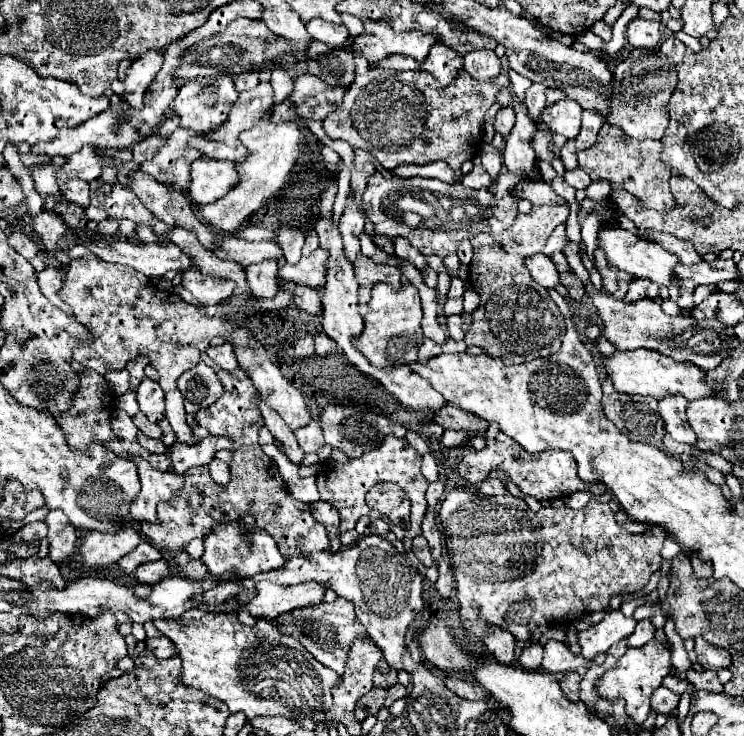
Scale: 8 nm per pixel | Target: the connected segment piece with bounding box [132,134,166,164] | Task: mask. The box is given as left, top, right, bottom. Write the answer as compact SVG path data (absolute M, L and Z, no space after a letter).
M152 134L148 136L146 140L142 140L140 144L136 144L132 148L132 154L134 154L134 162L136 164L142 164L146 160L152 160L156 156L156 152L166 144L166 138L164 136L158 136L158 134Z

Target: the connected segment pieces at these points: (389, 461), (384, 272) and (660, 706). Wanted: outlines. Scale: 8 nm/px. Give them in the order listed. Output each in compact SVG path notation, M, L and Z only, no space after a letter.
M386 436L384 444L374 448L372 452L366 452L360 458L346 458L340 450L334 450L330 460L324 462L318 470L320 498L330 502L338 510L338 514L340 514L340 532L352 530L360 516L370 514L370 508L366 506L364 496L370 490L370 486L374 486L378 482L396 482L402 490L406 490L406 494L410 496L410 502L412 502L410 530L412 530L414 536L420 534L420 522L426 514L424 492L426 492L430 482L420 472L420 456L416 454L416 450L404 438L400 440L400 438L394 438L394 436Z
M358 256L358 262L354 264L354 272L356 272L356 280L360 284L358 290L358 298L362 304L370 302L370 290L376 282L388 282L394 288L400 286L400 270L396 266L388 266L388 264L374 264L368 256Z
M658 688L652 696L652 710L658 714L668 714L678 706L678 700L680 700L678 694L670 692L668 688Z

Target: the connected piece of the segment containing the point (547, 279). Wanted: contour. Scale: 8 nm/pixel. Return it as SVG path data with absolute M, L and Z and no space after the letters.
M534 254L534 256L526 258L526 268L530 270L532 278L538 284L542 284L544 288L548 288L548 290L554 288L560 282L558 280L558 272L554 268L554 262L544 254Z

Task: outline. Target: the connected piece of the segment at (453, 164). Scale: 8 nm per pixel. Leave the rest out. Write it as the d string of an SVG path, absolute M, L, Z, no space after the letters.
M353 52L356 59L356 78L344 96L342 106L338 106L326 120L324 130L330 138L340 138L350 142L356 148L368 150L382 168L394 170L398 164L430 164L436 160L444 160L452 170L460 170L464 160L470 160L480 150L480 134L484 124L484 112L496 102L496 94L510 86L510 80L506 74L500 74L492 80L478 82L472 76L468 76L464 70L458 72L454 84L440 86L438 80L424 70L416 72L396 72L396 70L363 71L369 67L366 58Z

